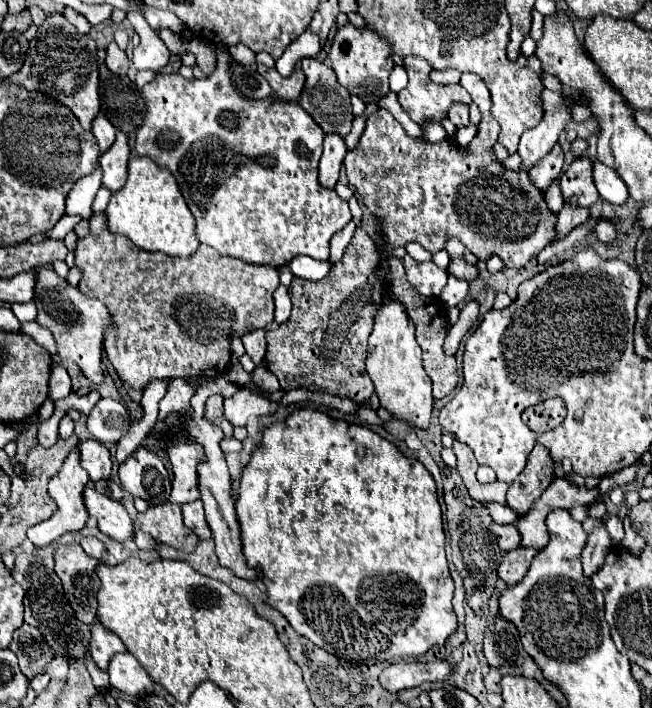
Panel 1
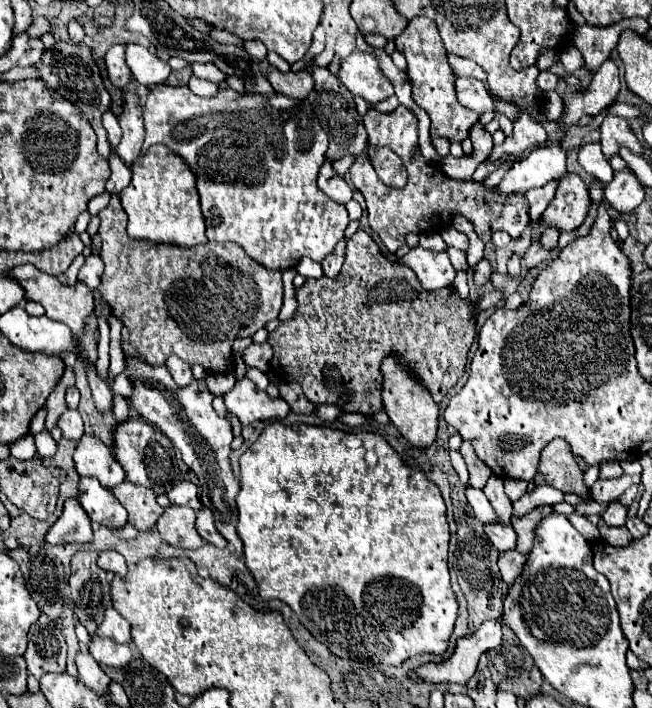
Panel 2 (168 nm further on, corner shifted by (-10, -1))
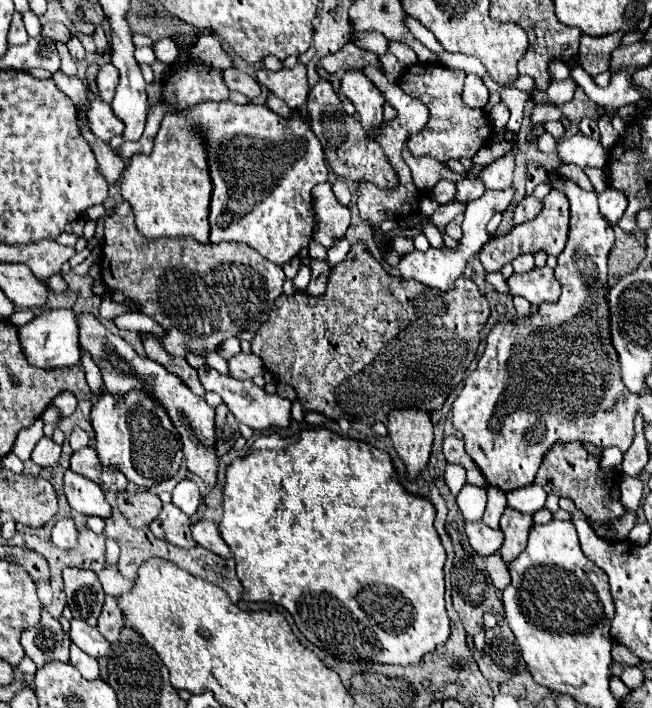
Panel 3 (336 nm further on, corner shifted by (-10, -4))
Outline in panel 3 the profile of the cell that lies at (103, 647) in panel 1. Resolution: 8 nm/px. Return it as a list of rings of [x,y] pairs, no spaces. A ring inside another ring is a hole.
[[[106,596],[106,602],[104,602],[104,608],[102,608],[102,614],[98,618],[98,630],[102,632],[102,636],[108,640],[108,642],[118,642],[120,640],[120,630],[124,628],[124,616],[116,604],[116,598],[112,596]]]

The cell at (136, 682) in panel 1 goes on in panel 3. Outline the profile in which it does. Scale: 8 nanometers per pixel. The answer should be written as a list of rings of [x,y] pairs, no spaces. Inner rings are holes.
[[[72,620],[70,622],[70,638],[72,642],[90,654],[92,658],[106,658],[110,656],[110,642],[92,626],[88,626],[84,620]]]

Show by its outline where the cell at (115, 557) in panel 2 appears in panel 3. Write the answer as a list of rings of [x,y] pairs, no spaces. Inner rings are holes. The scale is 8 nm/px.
[[[106,540],[106,568],[118,568],[118,544],[114,540]]]

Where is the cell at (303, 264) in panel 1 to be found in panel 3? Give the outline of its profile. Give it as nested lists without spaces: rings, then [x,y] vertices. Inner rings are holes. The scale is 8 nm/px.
[[[302,264],[296,278],[294,278],[294,288],[302,290],[302,288],[306,288],[310,284],[310,280],[312,280],[312,270],[310,270],[308,264]]]

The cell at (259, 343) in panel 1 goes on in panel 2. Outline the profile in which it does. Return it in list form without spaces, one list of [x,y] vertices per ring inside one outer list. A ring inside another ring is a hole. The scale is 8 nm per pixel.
[[[252,343],[250,347],[244,349],[244,355],[242,355],[246,367],[256,367],[260,371],[268,371],[268,363],[272,359],[272,349],[268,343]]]

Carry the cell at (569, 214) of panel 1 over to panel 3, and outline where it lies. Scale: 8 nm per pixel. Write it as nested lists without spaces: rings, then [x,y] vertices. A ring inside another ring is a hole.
[[[522,254],[522,256],[518,256],[518,258],[512,262],[512,266],[514,266],[516,272],[534,270],[534,268],[536,268],[536,266],[534,266],[534,256],[532,256],[532,254]]]

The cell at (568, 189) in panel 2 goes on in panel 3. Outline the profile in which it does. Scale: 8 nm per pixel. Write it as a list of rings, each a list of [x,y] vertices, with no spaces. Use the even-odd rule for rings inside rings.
[[[552,190],[544,200],[544,208],[540,212],[540,216],[536,216],[536,220],[526,222],[516,226],[508,236],[504,238],[490,238],[488,244],[484,244],[482,252],[480,252],[480,262],[484,266],[486,272],[500,272],[504,264],[512,262],[518,254],[526,254],[526,252],[538,252],[538,250],[546,250],[548,254],[558,256],[568,240],[568,228],[570,228],[570,204],[566,200],[566,194],[562,194],[560,190]]]

